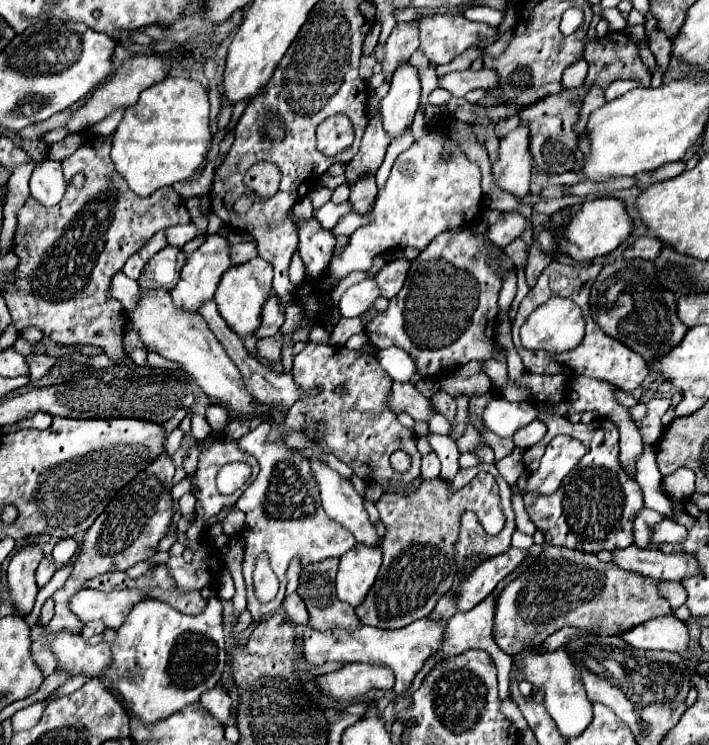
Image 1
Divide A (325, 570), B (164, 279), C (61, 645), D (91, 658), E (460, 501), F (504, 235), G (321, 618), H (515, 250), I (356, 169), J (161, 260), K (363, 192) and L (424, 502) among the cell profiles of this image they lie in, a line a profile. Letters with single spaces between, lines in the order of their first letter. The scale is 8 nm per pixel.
A G
B J
C D
E L
F
H
I
K

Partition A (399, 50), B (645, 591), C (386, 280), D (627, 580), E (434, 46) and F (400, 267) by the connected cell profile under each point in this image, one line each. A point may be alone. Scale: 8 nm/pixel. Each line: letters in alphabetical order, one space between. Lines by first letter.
A
B D
C F
E

